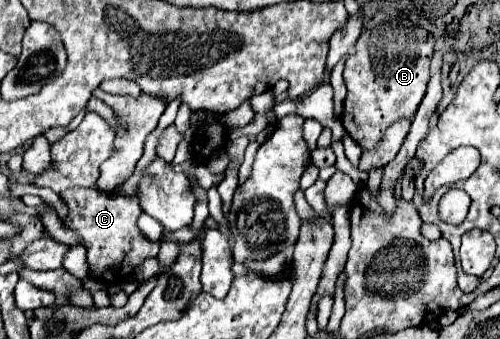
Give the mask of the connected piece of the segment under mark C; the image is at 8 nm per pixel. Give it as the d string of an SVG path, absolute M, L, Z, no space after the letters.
M67 189L61 195L61 201L67 205L69 213L63 219L63 225L77 231L79 243L87 249L89 273L105 283L133 277L145 259L157 257L159 243L145 239L139 231L137 220L142 213L137 197L107 197L95 189Z

